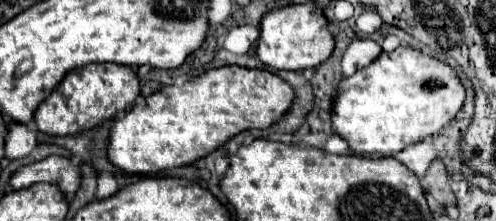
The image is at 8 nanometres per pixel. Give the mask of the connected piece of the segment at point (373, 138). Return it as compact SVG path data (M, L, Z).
M399 46L393 52L381 52L381 56L369 66L355 72L355 76L343 78L339 84L339 92L333 104L333 130L349 142L355 154L381 154L393 156L403 148L425 140L427 136L435 136L445 124L449 124L463 106L465 86L459 80L457 72L421 50Z

